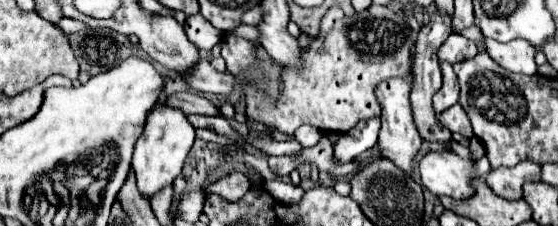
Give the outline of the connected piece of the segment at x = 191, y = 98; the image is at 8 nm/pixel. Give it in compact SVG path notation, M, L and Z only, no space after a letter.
M177 92L165 100L167 106L177 106L183 110L183 114L205 114L205 116L217 116L219 108L213 106L207 98L193 94L193 92Z

